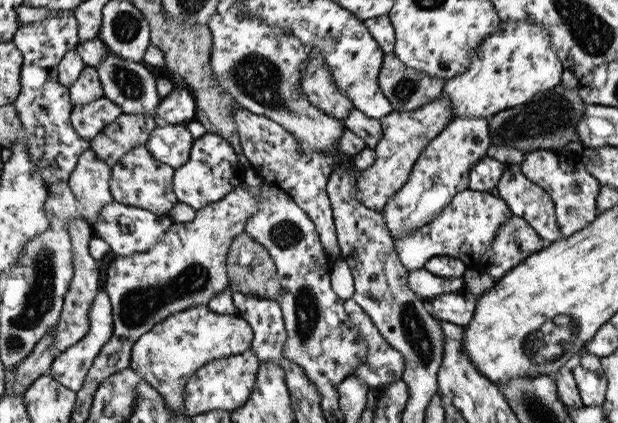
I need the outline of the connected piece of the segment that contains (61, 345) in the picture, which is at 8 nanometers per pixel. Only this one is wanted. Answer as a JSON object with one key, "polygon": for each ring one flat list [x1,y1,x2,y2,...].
{"polygon":[[73,220,69,224,69,238,71,238,71,248,73,248,73,270,75,270,75,278,73,282,69,284,71,290,67,290,65,294,65,300,63,300,63,310,61,310,61,316,59,316,59,322,57,322,57,330,55,330,55,340,53,340,53,346,55,346,55,356,59,356,61,352,65,352,69,346,81,342,83,336,89,334,89,308,93,306,93,300,97,296,97,292,101,292,101,288,97,286,99,284,99,268,97,268,97,262,89,256,89,240,93,238,93,230,91,230,91,224,85,222,85,220]]}

